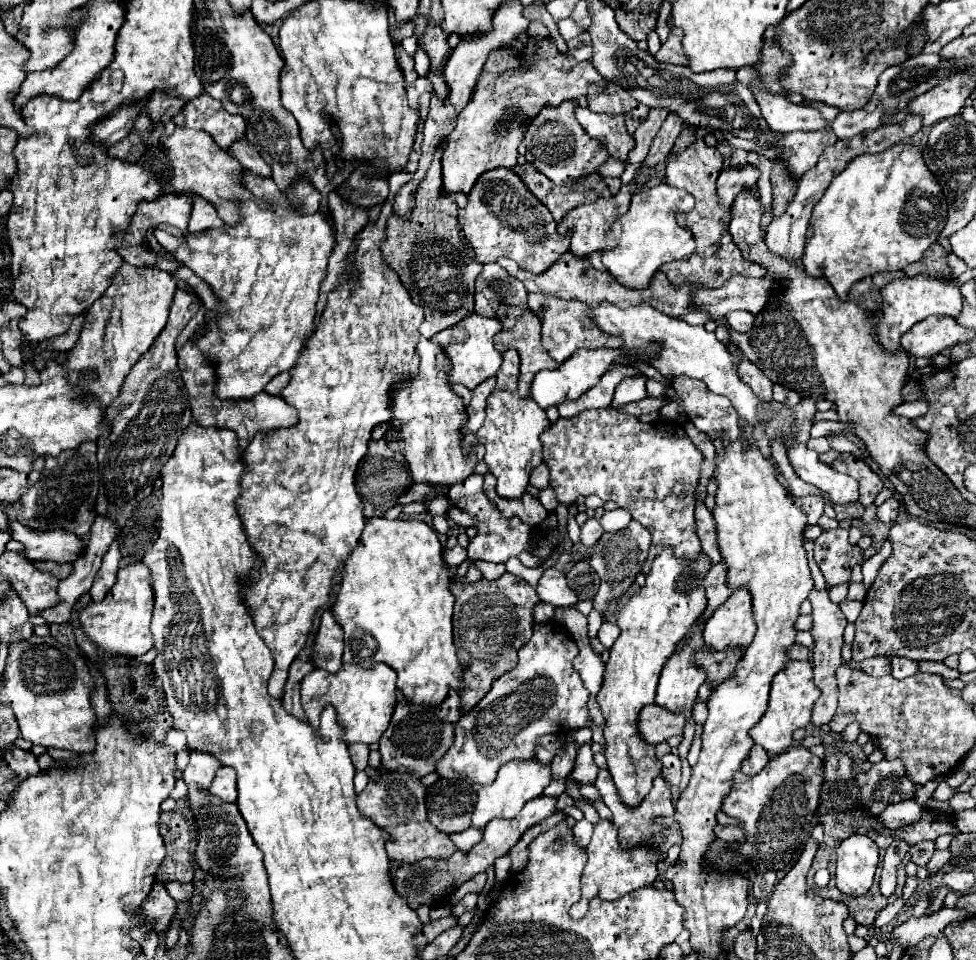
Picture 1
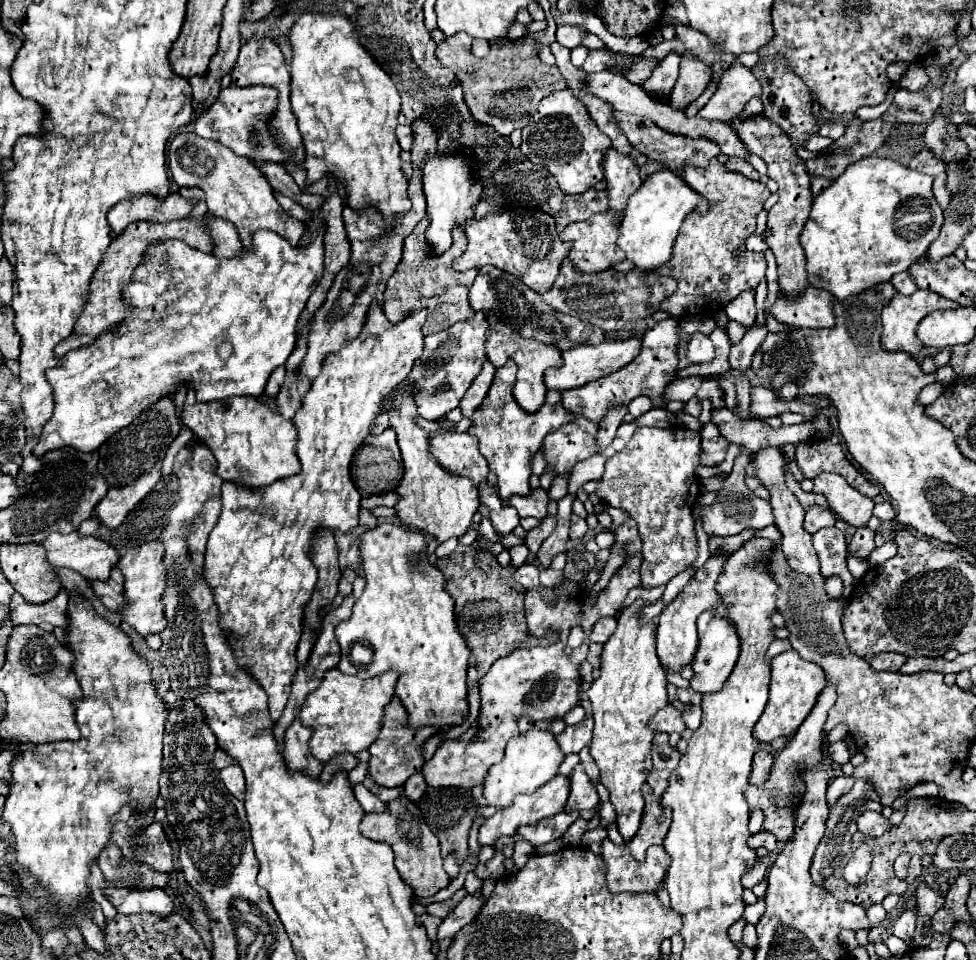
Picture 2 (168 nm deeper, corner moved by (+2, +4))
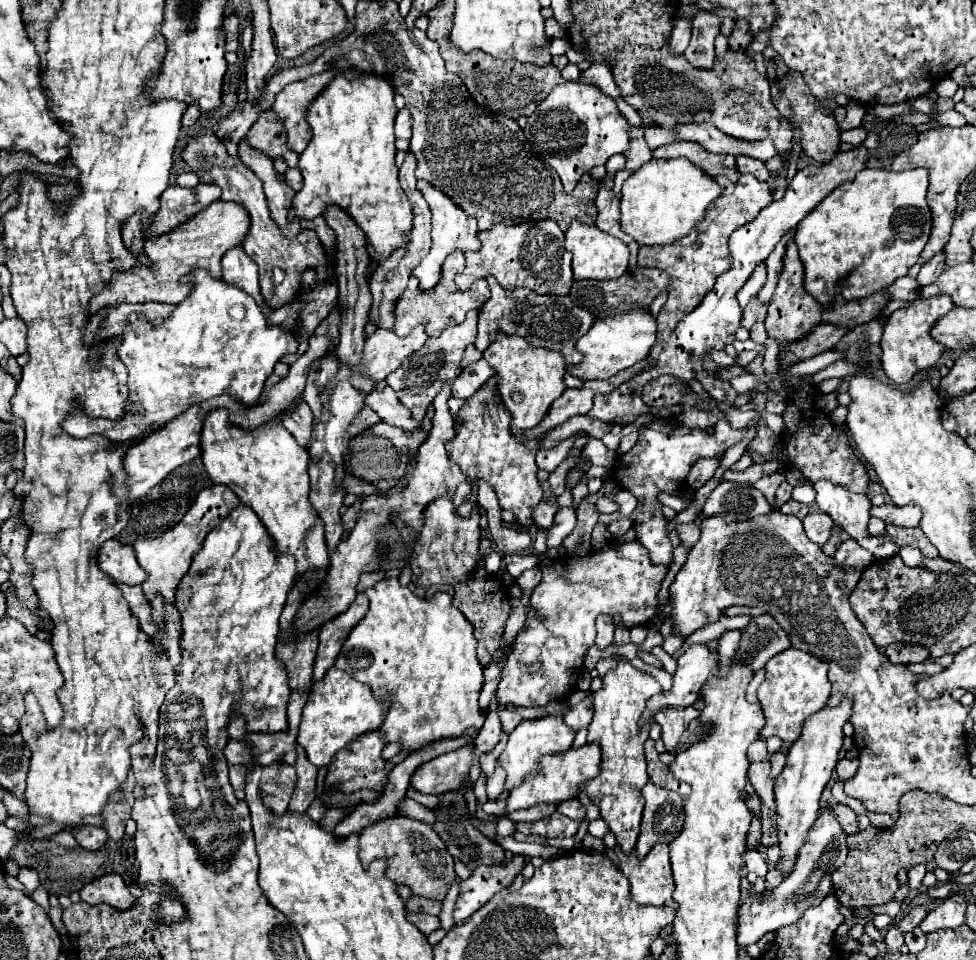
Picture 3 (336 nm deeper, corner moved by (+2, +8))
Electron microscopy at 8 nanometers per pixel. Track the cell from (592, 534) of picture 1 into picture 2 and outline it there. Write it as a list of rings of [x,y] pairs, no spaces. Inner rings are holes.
[[[572,513],[572,519],[570,519],[570,539],[580,539],[580,537],[586,535],[586,531],[588,531],[586,521]]]

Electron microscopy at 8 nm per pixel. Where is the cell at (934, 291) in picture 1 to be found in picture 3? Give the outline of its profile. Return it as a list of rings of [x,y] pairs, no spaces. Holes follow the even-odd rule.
[[[938,295],[938,297],[918,297],[916,301],[912,301],[908,307],[896,309],[884,323],[884,335],[880,341],[882,347],[882,369],[884,373],[894,381],[894,383],[908,383],[916,371],[922,369],[930,369],[938,363],[944,345],[940,345],[938,341],[934,341],[930,337],[930,329],[934,325],[934,321],[942,315],[946,315],[950,309],[954,307],[954,301],[950,295]]]

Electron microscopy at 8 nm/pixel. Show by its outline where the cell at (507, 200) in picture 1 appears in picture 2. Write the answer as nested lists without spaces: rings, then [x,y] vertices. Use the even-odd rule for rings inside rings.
[[[506,209],[500,215],[490,213],[482,221],[472,219],[470,223],[466,223],[466,237],[468,237],[468,247],[458,259],[454,259],[452,263],[454,271],[494,265],[506,273],[512,273],[536,293],[546,293],[548,289],[552,289],[560,265],[564,257],[568,257],[568,243],[560,241],[554,219],[542,211]]]

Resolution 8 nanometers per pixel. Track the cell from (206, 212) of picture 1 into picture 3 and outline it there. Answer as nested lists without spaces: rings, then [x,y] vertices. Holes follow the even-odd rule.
[[[242,245],[232,247],[222,257],[222,277],[226,281],[236,281],[240,289],[244,289],[248,295],[262,299],[260,285],[258,285],[258,265],[244,253]]]

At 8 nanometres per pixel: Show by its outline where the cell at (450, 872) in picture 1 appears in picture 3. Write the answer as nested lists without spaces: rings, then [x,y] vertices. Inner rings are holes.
[[[584,745],[580,749],[570,749],[568,753],[562,753],[560,757],[544,757],[540,761],[540,773],[532,773],[524,785],[510,791],[510,797],[506,799],[506,811],[512,813],[516,809],[528,809],[536,803],[560,803],[570,797],[574,797],[580,791],[580,785],[588,779],[596,777],[600,773],[600,747],[598,745]]]

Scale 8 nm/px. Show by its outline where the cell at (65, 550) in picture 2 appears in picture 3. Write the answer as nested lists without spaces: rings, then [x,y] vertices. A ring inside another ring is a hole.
[[[108,539],[98,549],[98,569],[128,585],[140,585],[146,579],[144,569],[136,561],[134,549],[130,545],[122,545],[116,539]]]

